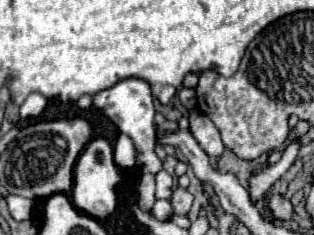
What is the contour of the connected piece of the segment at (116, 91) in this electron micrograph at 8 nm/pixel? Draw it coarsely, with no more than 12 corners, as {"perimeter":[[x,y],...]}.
{"perimeter":[[128,77],[94,95],[100,109],[134,139],[138,167],[158,173],[154,97]]}

